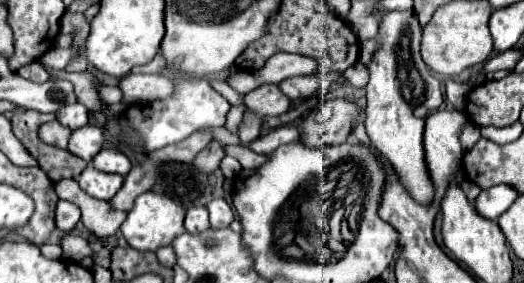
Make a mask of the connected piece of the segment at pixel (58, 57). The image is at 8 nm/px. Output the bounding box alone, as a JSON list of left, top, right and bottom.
[40,47,74,70]

